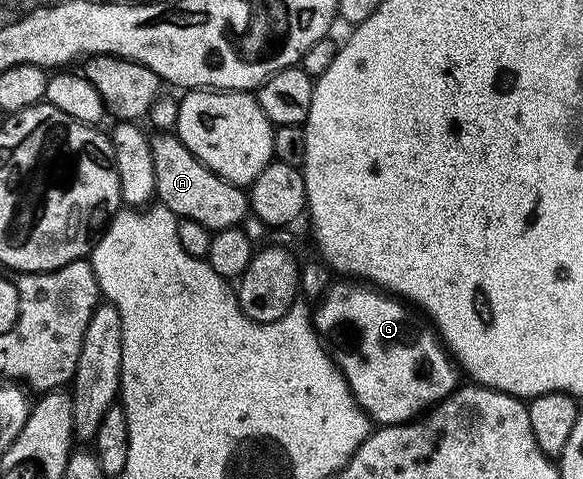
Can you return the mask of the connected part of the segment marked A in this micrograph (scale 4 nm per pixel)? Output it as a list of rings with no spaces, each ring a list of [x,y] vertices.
[[[157,132],[149,139],[151,160],[155,163],[157,181],[156,201],[165,206],[178,218],[199,220],[207,229],[214,232],[232,226],[240,227],[245,214],[250,213],[249,195],[240,186],[234,186],[226,178],[211,172],[190,152],[181,139],[173,132]]]

